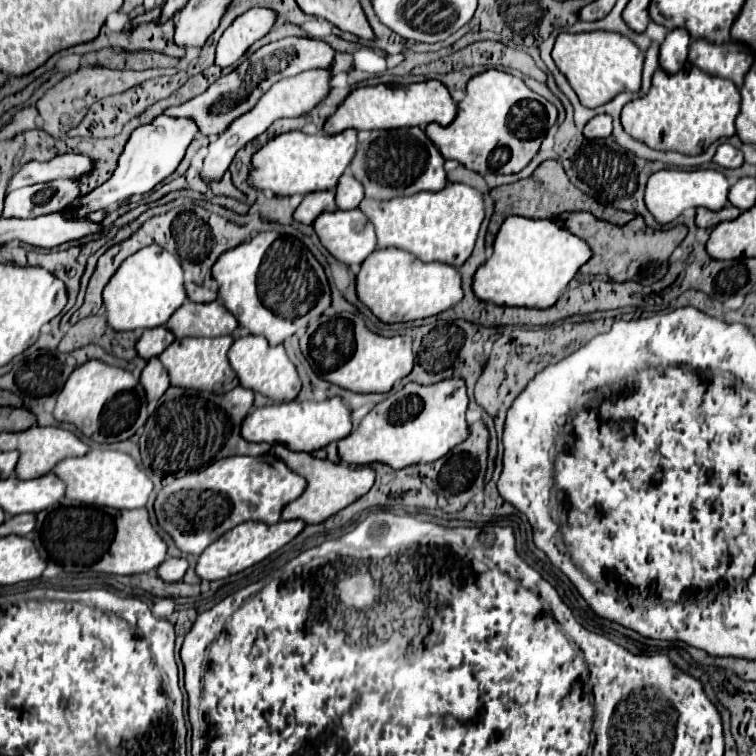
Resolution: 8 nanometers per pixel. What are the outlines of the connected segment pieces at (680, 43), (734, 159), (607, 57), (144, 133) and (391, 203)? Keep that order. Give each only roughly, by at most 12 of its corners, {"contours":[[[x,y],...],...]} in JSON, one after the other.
{"contours":[[[682,28],[660,44],[660,68],[676,74],[688,60],[690,36]],[[728,142],[718,146],[712,160],[722,168],[742,166],[744,156]],[[606,30],[558,34],[554,64],[580,104],[638,92],[644,54]],[[160,114],[136,128],[108,182],[72,216],[150,192],[184,158],[198,126]],[[448,184],[362,200],[378,248],[462,266],[484,204]]]}

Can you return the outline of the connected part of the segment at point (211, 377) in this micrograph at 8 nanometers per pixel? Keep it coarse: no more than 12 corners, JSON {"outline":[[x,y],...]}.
{"outline":[[232,336],[174,340],[158,356],[172,386],[238,386]]}

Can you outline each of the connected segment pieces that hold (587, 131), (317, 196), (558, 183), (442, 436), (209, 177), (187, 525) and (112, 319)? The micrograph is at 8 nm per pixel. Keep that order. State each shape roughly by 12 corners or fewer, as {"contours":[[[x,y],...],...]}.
{"contours":[[[594,116],[582,130],[586,138],[608,138],[612,120]],[[310,192],[294,210],[294,220],[312,224],[334,212],[334,192]],[[556,160],[532,176],[490,190],[492,244],[508,216],[554,218],[590,212],[626,224],[630,212],[578,192]],[[464,380],[406,384],[338,442],[340,462],[434,462],[468,436]],[[330,68],[280,80],[208,144],[200,170],[220,182],[234,154],[278,118],[308,114],[330,92]],[[230,456],[158,490],[154,514],[200,556],[242,522],[280,522],[306,482]],[[162,246],[118,266],[102,290],[116,332],[164,326],[186,302]]]}

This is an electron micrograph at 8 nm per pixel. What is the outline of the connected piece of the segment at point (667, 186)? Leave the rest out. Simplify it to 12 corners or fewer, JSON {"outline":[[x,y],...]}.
{"outline":[[718,170],[654,172],[644,202],[658,224],[686,208],[718,210],[730,184]]}

